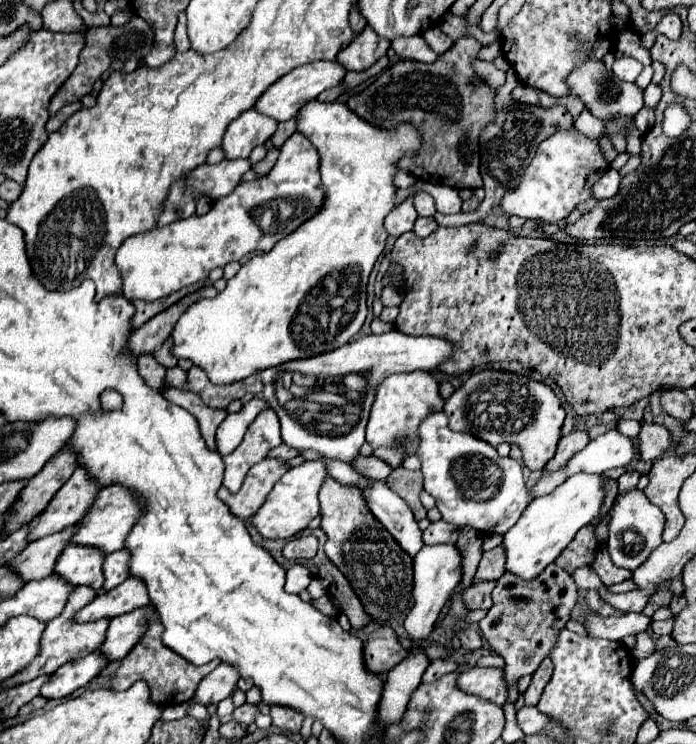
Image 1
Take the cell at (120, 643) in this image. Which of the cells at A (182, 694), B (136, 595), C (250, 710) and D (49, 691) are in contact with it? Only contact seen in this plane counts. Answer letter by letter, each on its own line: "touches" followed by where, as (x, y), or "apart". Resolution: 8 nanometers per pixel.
A: touches (140, 635)
B: touches (128, 612)
C: apart
D: touches (103, 656)

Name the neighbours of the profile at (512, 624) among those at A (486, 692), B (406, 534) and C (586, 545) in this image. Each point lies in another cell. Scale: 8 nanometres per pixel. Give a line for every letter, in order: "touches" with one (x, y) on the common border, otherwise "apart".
A: touches (505, 683)
B: apart
C: touches (562, 568)

